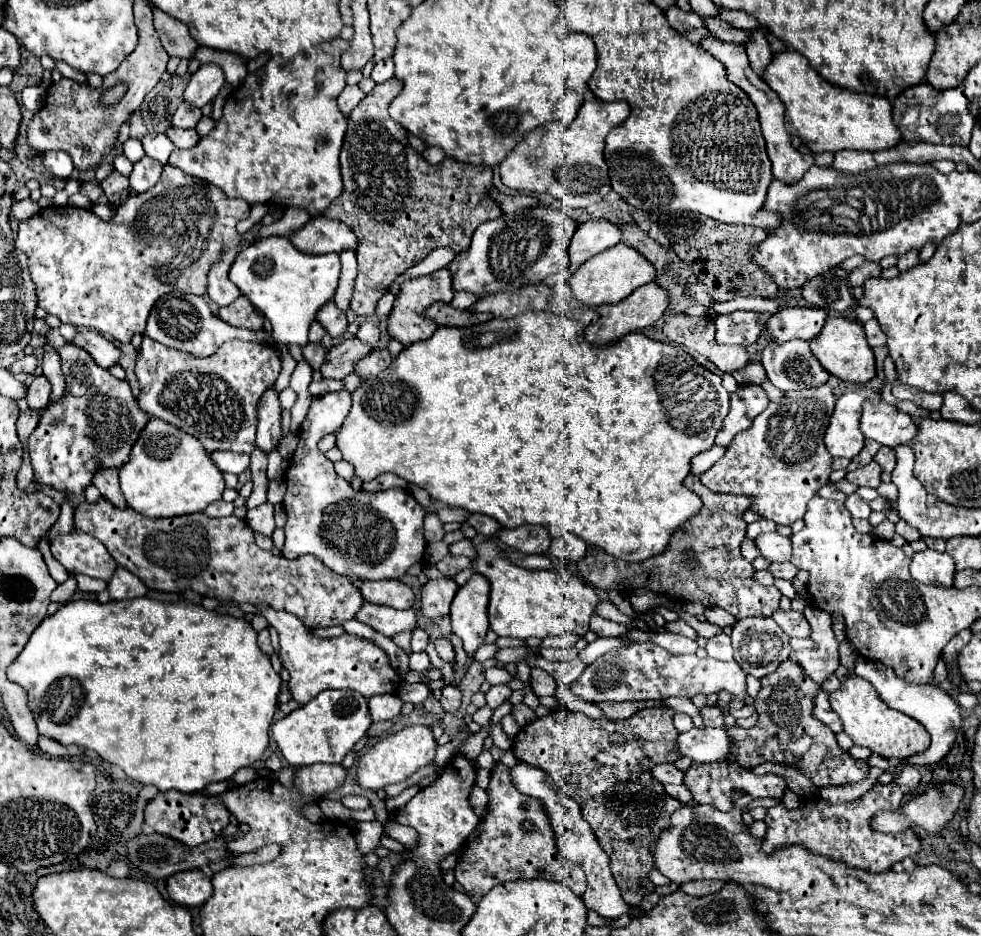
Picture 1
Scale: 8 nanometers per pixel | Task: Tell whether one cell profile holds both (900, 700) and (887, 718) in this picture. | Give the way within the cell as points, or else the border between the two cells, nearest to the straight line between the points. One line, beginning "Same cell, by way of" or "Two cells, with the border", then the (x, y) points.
Two cells, with the border (866, 680), (874, 686), (878, 695), (888, 707), (901, 711), (904, 715), (919, 721), (926, 728), (927, 732)

